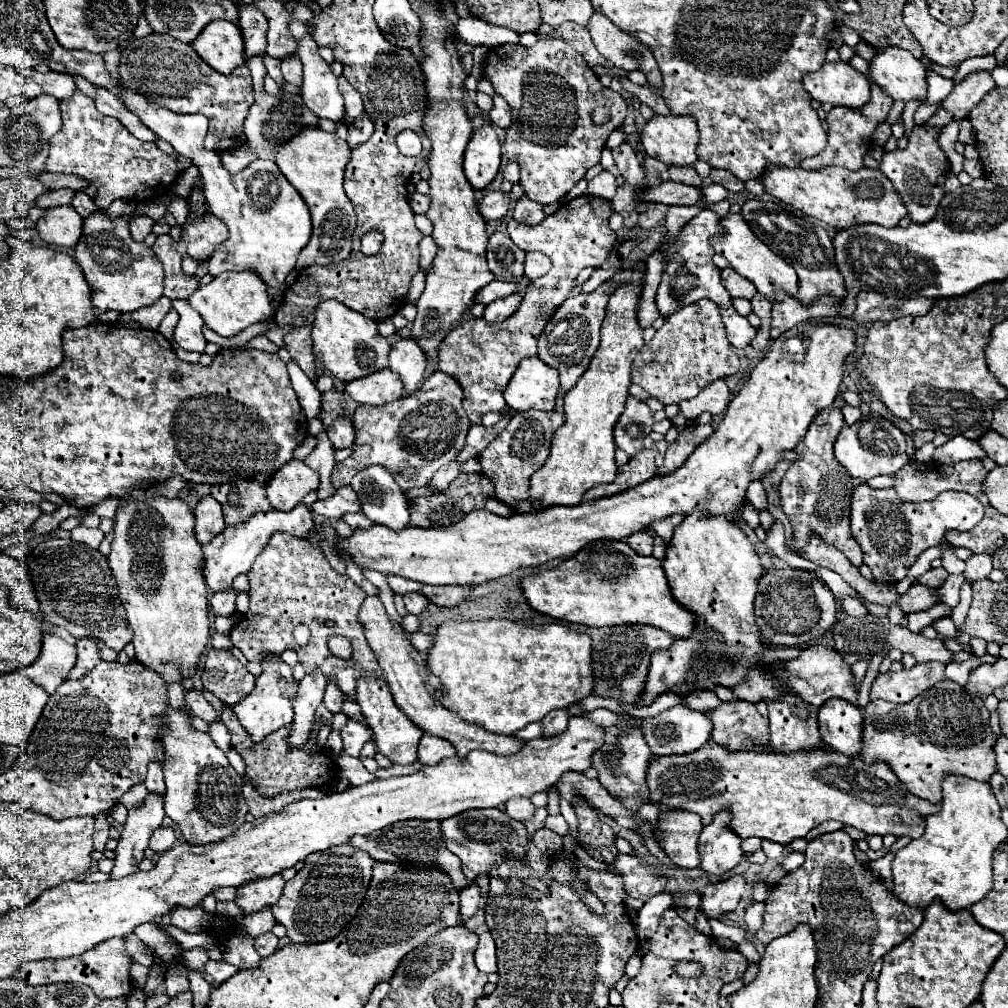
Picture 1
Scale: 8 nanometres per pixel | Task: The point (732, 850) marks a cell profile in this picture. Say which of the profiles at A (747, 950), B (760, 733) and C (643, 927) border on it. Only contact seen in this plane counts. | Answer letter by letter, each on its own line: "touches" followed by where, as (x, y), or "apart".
A: apart
B: apart
C: apart

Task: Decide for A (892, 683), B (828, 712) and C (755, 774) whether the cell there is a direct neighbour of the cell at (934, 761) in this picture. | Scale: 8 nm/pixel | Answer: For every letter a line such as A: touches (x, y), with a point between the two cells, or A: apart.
A: touches (912, 698)
B: touches (862, 732)
C: touches (899, 779)

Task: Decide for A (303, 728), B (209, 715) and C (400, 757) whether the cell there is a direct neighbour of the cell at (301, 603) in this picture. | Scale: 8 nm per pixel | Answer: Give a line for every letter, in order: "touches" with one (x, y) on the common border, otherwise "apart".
A: touches (318, 671)
B: apart
C: touches (363, 677)

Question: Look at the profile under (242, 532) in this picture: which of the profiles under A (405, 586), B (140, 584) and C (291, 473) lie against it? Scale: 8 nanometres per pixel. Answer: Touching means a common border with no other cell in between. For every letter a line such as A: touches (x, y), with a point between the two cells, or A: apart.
A: apart
B: touches (201, 571)
C: touches (288, 510)

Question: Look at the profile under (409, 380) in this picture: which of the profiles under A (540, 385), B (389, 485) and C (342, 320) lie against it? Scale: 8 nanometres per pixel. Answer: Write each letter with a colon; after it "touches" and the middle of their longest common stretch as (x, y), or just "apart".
A: apart
B: apart
C: touches (388, 355)

